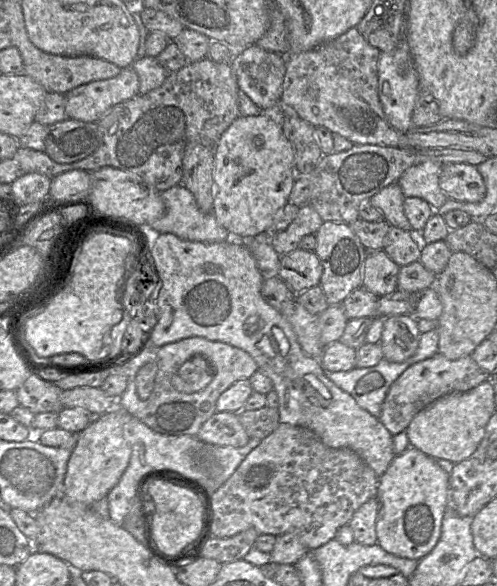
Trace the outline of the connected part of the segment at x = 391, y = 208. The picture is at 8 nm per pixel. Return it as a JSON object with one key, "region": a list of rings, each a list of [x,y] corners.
{"region":[[[393,182],[374,194],[369,200],[382,213],[384,220],[390,226],[411,231],[409,220],[403,209],[404,199],[405,196],[399,184]]]}

